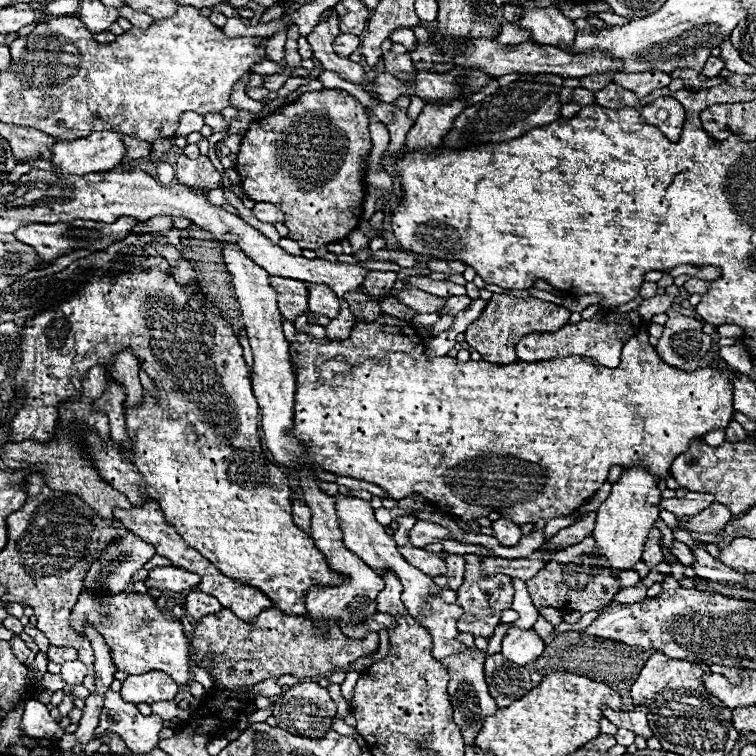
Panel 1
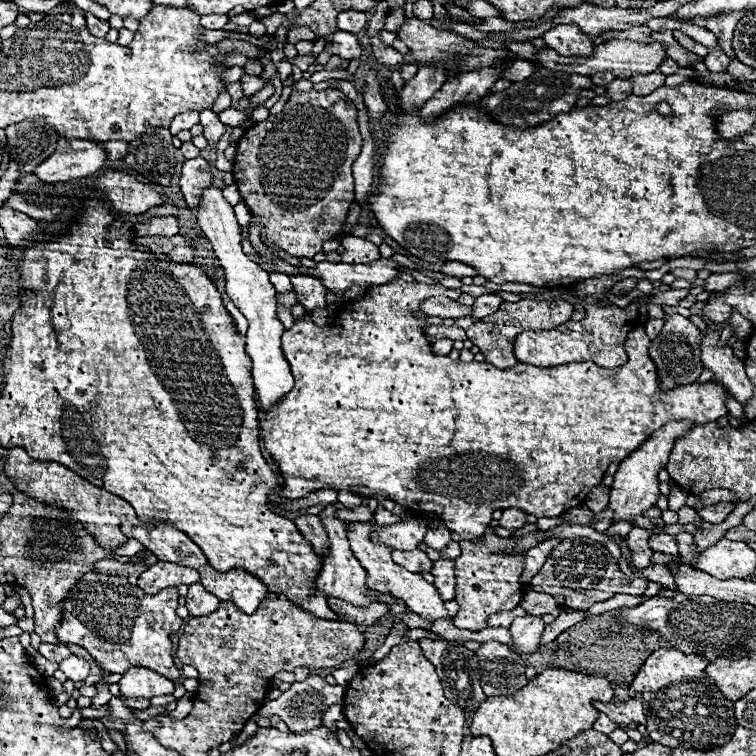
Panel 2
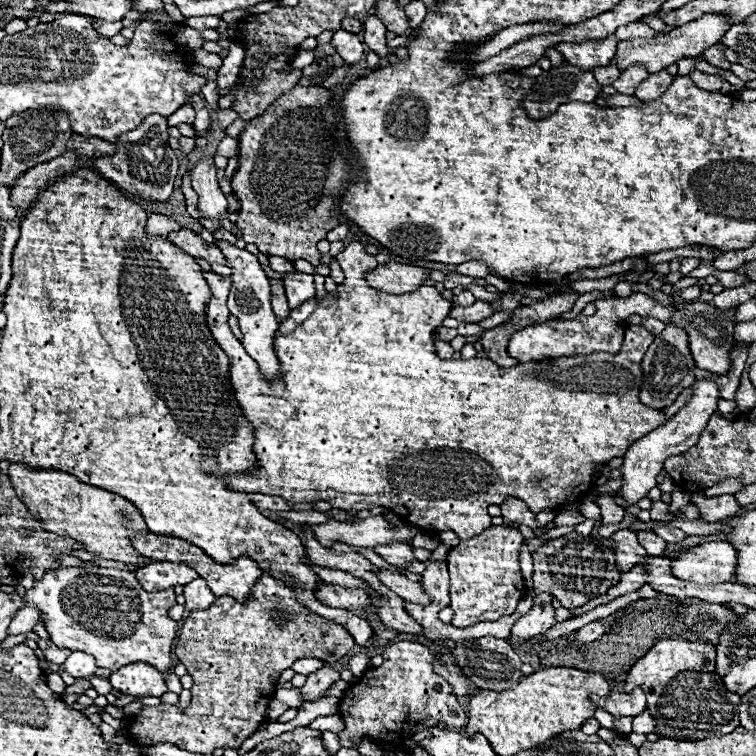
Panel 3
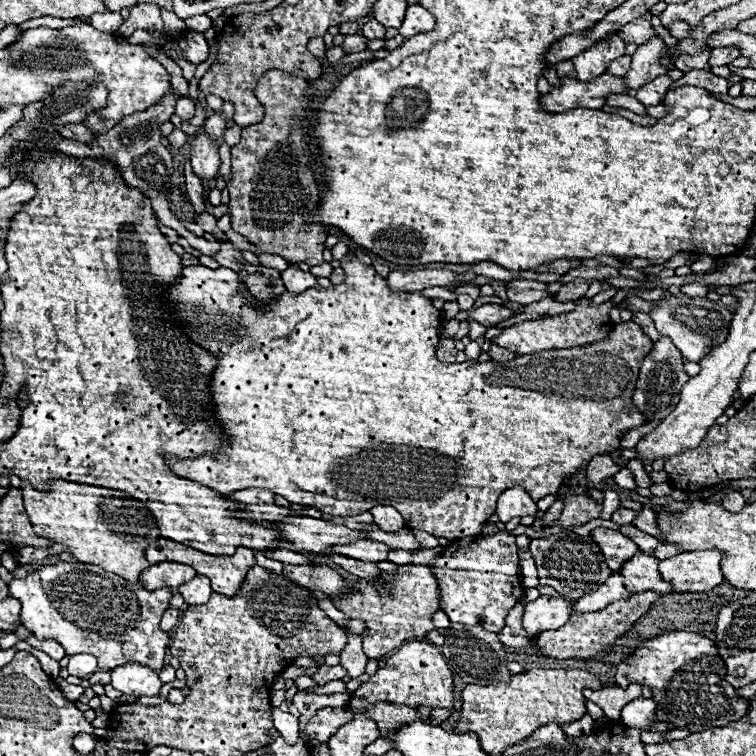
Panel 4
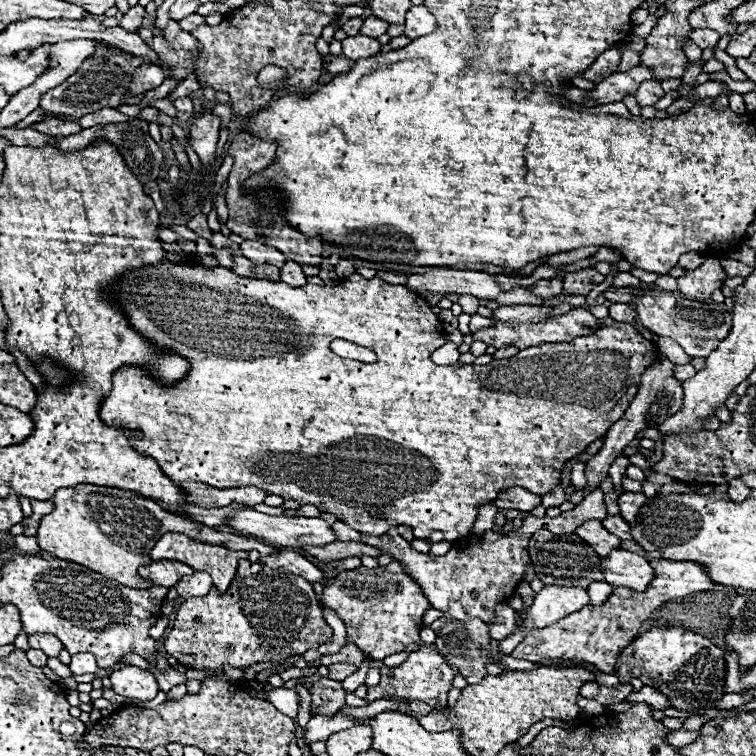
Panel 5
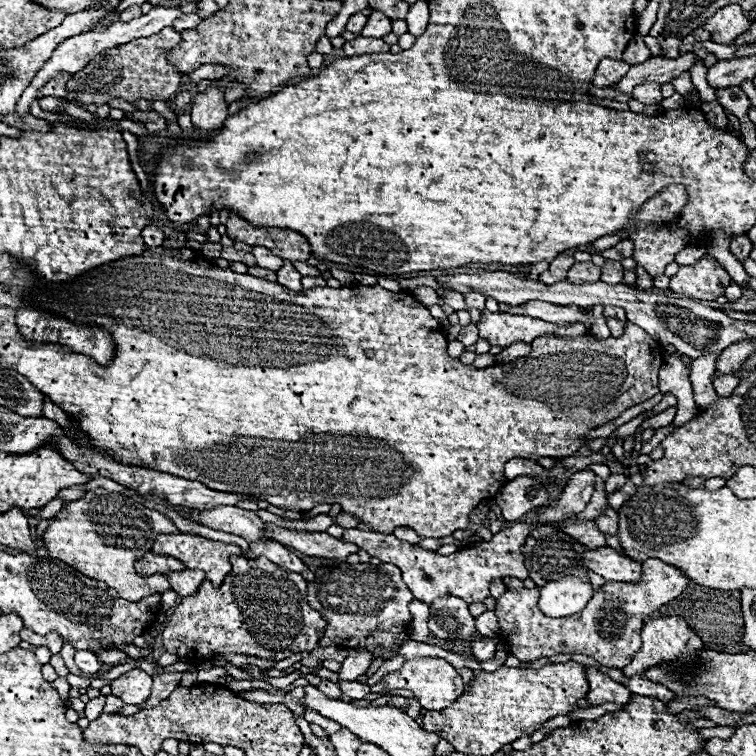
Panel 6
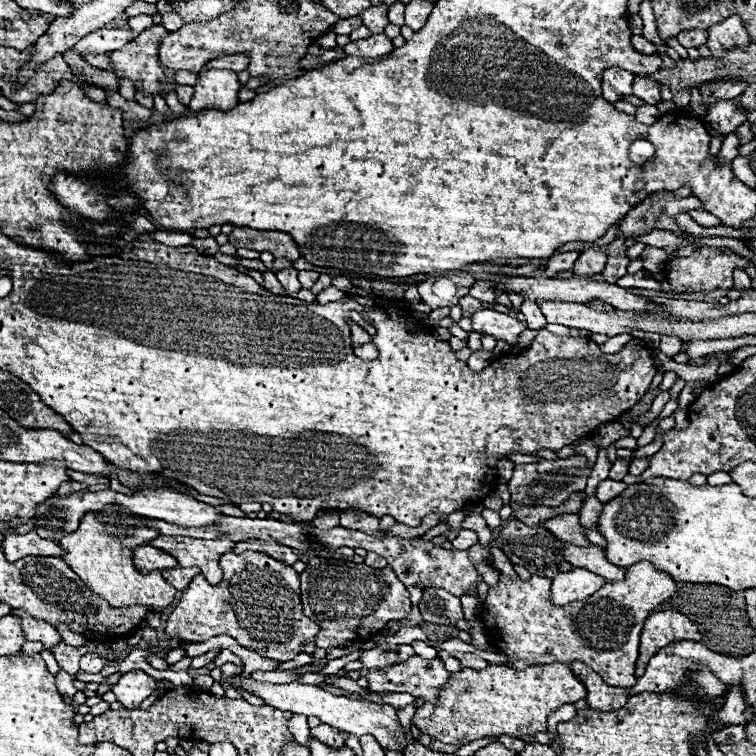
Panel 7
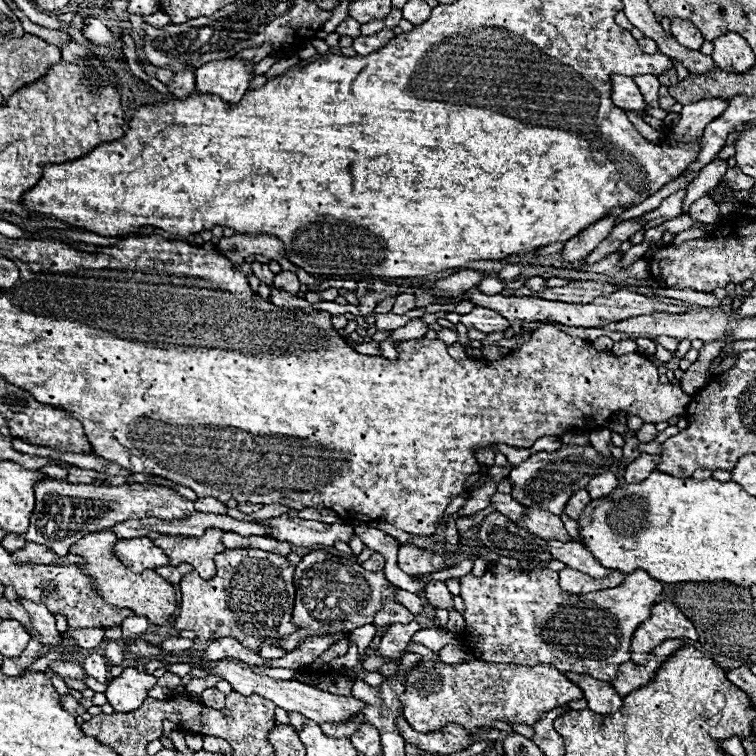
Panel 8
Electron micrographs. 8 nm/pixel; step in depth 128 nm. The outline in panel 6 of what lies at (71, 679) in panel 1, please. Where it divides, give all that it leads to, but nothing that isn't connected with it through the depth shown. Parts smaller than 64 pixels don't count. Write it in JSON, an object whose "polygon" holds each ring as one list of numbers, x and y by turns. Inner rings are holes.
{"polygon":[[82,650,82,652,76,652,74,656,74,662,76,666,82,670,82,672,88,672,88,674,94,674,100,670,100,662,98,662,98,656,90,650]]}

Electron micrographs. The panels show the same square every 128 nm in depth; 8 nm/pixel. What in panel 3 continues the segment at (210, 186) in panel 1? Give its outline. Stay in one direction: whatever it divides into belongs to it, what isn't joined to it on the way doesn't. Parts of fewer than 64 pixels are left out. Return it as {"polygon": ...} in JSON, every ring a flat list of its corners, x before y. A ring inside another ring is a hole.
{"polygon":[[188,174,182,178,182,190,184,190,184,196,186,196,186,208,188,208,190,216,198,220,200,218,200,212,198,212,198,194,192,190]]}

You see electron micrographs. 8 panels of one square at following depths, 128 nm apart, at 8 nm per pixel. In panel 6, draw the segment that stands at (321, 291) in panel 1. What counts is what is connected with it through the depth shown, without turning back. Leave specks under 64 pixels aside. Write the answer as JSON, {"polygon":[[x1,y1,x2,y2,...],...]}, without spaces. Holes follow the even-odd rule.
{"polygon":[[284,260,284,266,278,270,278,284,282,284,284,288,290,288,292,292,300,292,302,284,300,284,302,274,292,266,290,260]]}

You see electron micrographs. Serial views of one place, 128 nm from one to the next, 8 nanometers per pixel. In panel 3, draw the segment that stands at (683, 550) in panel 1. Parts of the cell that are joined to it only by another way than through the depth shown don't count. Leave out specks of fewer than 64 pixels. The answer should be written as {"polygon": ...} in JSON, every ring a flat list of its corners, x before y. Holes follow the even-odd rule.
{"polygon":[[640,530,638,532,638,540,640,544,646,548,648,556,662,556,664,548,666,548,666,542,662,538,658,538,654,532,646,532,646,530]]}

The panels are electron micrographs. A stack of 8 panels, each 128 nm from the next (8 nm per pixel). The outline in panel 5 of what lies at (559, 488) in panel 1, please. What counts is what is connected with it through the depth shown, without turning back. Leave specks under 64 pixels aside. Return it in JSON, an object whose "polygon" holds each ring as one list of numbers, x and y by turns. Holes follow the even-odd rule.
{"polygon":[[164,258,158,266,142,266,124,272,112,286,112,298,120,304,122,312,130,320,130,326,134,330,140,330,142,336,150,338,158,352,168,350,186,356,186,360,190,360,190,372,178,384,164,386,152,378,152,372,146,372,144,368,118,368,118,372,114,372,112,376,112,390,100,404,100,418,104,424,122,426,124,430,128,430,130,444,134,444,138,452,154,458,162,472,166,472,166,476,170,476,170,480,174,482,194,480,214,488,240,488,250,484,262,488,268,494,282,496,284,500,296,500,298,504,314,504,320,512,336,514,348,526,362,534,386,534,388,530,406,524,414,530,416,538,428,538,434,530,440,530,446,534,446,542,452,542,470,534,480,504,496,500,500,490,510,486,522,486,538,496,554,490,554,486,560,484,560,470,564,468,564,464,570,458,582,454,598,438,604,438,608,428,622,418,622,414,630,406,630,400,638,394,642,372,658,358,656,344,652,340,646,340,636,330,636,326,614,322,606,328,600,328,592,336,582,336,562,344,530,346,526,350,520,350,512,358,492,360,488,366,466,366,462,362,450,366,436,366,430,356,446,342,446,338,444,326,440,318,432,312,428,302,406,286,394,286,380,278,366,280,360,274,352,274,346,282,338,286,306,284,302,288,292,288,282,282,242,278,222,266,212,270,198,264,194,258,188,258,182,264,174,264],[338,338,374,350,378,360,374,364,366,364,332,354,330,344],[134,432,140,432,142,436,138,438,134,436]]}

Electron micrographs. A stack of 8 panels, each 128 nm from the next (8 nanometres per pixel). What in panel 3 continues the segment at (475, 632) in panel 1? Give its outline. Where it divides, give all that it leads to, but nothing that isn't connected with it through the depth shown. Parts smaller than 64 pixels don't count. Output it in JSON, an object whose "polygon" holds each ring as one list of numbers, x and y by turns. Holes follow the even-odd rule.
{"polygon":[[492,526,470,540,460,540,460,544,448,552,446,564,450,574,450,608,454,610,454,626,468,628,478,622,500,620,516,610,516,604,526,592,519,562,523,541,517,528]]}

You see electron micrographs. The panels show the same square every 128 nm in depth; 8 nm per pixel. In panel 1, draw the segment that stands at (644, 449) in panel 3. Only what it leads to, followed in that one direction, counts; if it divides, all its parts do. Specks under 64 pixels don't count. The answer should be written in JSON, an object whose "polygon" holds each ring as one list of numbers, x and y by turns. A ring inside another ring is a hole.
{"polygon":[[634,466,634,468,624,468,622,476,618,482,612,484,612,492,602,502,598,508,598,518,596,518,596,528,594,528,594,540,602,552,602,556,610,562,610,568,614,574,620,570,632,570,636,562,640,562,644,542,648,538,648,530,656,524,658,520,658,500,660,500,660,490,656,488,658,480,646,472,644,466]]}

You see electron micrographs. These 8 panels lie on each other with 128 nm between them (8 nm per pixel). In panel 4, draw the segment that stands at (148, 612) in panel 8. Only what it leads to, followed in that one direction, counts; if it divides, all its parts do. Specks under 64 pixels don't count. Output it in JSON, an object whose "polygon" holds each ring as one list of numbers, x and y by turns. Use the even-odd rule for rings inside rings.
{"polygon":[[54,480,46,492,38,492,28,482,22,482,22,492,32,525,46,526,46,533,35,534,54,543,64,542,68,554,82,564,96,564,138,584,140,572,150,566,144,556,146,548,160,538,158,522,142,502,118,490,66,480],[274,548,274,552,262,552,262,554,278,560,278,562,284,562,284,564,310,564,310,560,304,554,290,552,290,550,284,550,284,548]]}

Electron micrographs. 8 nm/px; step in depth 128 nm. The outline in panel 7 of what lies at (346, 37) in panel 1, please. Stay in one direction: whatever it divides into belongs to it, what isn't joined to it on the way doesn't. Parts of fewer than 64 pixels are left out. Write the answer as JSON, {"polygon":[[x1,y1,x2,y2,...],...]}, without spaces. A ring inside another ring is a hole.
{"polygon":[[378,34,378,36,370,36,366,40,356,40,344,46,344,52,348,56,360,56,360,58,376,58,376,56,384,56,392,50,392,40,386,34]]}

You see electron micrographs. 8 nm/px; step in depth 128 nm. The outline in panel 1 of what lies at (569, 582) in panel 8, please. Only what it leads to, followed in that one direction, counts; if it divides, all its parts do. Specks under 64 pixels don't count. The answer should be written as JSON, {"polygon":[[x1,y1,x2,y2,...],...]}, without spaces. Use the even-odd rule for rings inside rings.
{"polygon":[[510,628,502,640,504,658,520,666,534,662,542,654,542,650,544,650,544,642,534,632,534,628,530,630]]}

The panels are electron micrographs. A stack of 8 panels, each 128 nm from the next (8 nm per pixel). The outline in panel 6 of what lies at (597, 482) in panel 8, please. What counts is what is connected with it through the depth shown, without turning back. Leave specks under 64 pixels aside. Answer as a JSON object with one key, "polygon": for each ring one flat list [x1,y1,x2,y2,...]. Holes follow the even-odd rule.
{"polygon":[[626,482,622,488,618,488,616,492,608,494,608,506,614,508,614,510,618,510,634,492,636,492,636,486,630,484,630,482]]}

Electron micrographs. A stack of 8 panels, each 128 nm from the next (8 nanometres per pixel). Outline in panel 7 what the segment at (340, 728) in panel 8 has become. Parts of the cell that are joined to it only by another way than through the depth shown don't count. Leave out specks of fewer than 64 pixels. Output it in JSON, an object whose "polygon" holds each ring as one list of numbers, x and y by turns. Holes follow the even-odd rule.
{"polygon":[[320,724,320,726,316,726,314,730,310,730,310,734,312,734,316,740,320,740,320,742,332,746,332,748,340,748,340,746,346,744,346,736,344,736,340,730,330,728,328,724]]}

